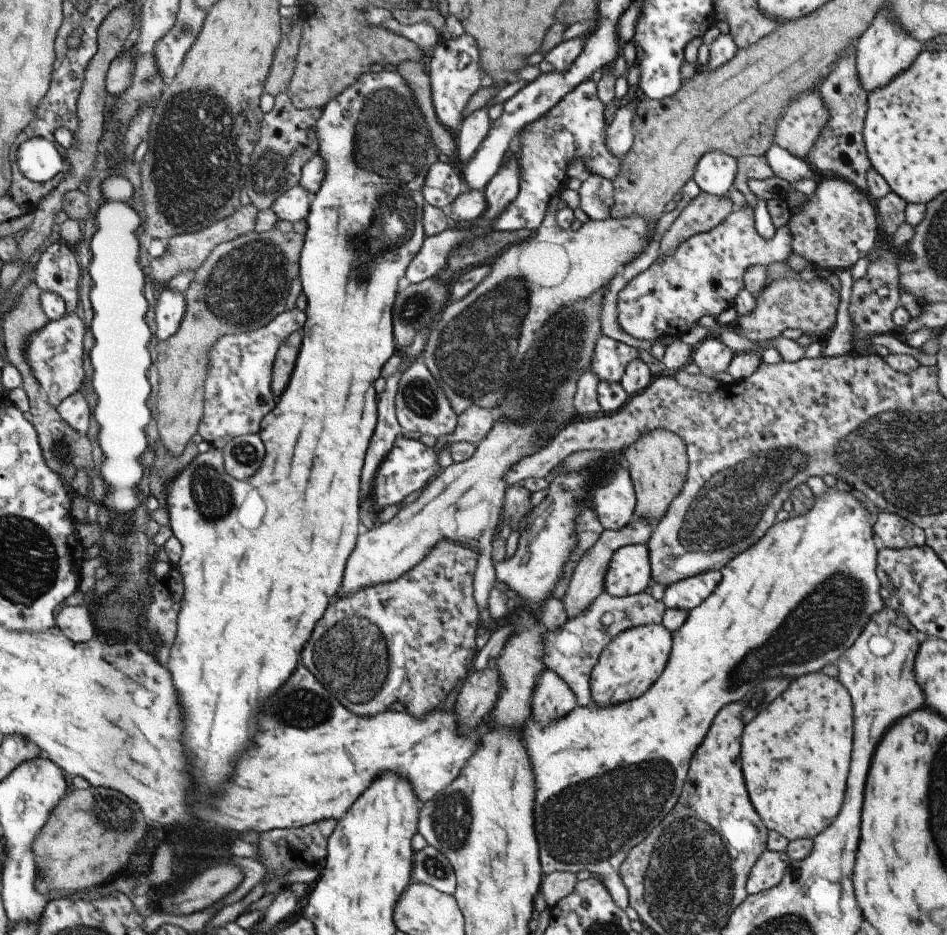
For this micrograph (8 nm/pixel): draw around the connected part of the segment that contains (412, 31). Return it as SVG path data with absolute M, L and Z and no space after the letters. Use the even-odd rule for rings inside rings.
M390 18L387 21L380 22L378 25L413 42L426 55L430 55L431 50L440 41L440 37L437 36L438 31L431 24L425 24L425 22L399 26L395 19Z

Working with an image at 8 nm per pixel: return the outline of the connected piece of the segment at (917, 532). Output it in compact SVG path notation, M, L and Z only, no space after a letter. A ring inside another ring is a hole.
M879 511L872 526L873 534L877 534L888 549L923 546L924 532L915 524L891 512Z

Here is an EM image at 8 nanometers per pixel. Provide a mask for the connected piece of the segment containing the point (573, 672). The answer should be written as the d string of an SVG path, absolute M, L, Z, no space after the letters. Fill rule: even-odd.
M648 590L624 597L612 597L603 591L583 612L579 612L573 618L566 618L555 632L545 631L543 664L558 674L567 686L570 686L579 706L589 706L591 704L591 692L589 692L591 669L597 664L603 648L613 640L614 636L624 630L636 626L659 624L664 609L662 601L654 600Z

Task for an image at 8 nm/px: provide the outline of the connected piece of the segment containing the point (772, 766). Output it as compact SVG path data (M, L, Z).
M819 671L795 677L787 688L744 725L740 766L745 788L763 826L788 841L812 839L839 812L849 750L851 700L837 679Z

